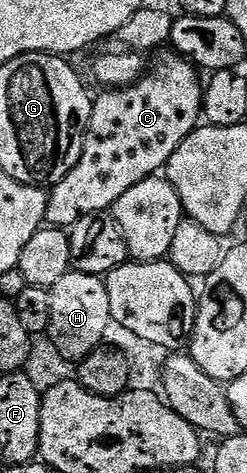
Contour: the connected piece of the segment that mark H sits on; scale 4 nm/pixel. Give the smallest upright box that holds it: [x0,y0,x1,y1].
[47,270,113,364]

